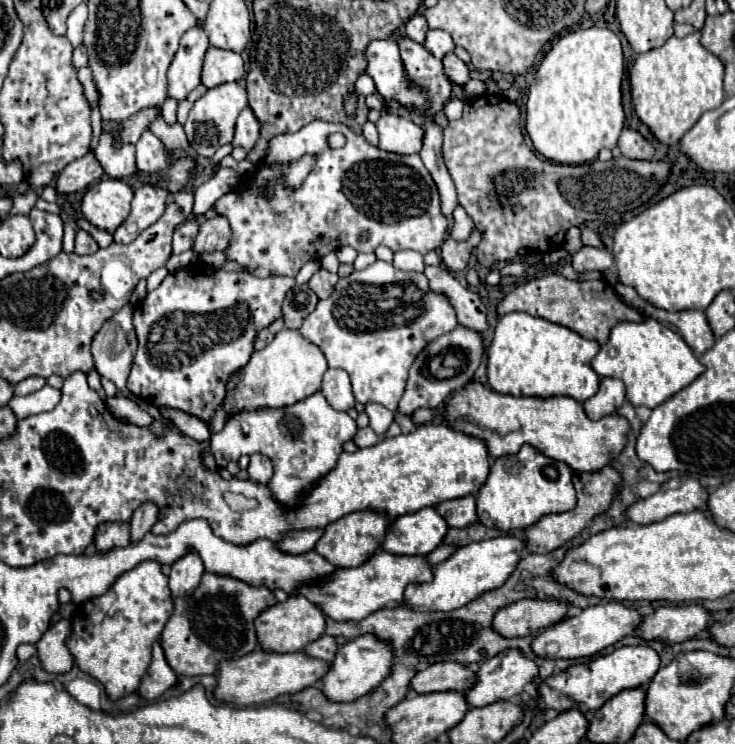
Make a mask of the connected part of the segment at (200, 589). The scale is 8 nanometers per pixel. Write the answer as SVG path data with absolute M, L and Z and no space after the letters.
M206 571L192 595L176 599L176 609L162 631L168 665L178 675L212 675L220 661L252 653L260 645L254 619L272 605L276 605L276 597L268 587L254 587L230 575Z

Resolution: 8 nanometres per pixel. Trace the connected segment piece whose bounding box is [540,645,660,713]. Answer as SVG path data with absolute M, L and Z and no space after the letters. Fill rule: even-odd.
M648 645L620 647L614 653L600 655L596 659L590 659L588 663L572 665L566 671L548 677L540 685L540 697L546 703L546 707L554 711L568 711L572 707L580 709L582 713L598 711L616 693L650 683L652 677L658 673L658 669L660 669L660 657L652 647Z

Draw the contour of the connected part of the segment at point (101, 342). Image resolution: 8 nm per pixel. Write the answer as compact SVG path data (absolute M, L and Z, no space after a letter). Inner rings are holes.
M124 305L120 311L116 311L108 321L104 321L104 325L100 327L100 331L94 335L92 339L92 355L94 355L94 363L96 363L96 371L110 379L118 390L128 399L138 404L144 411L146 411L154 419L162 417L157 407L138 397L134 396L126 388L126 379L128 379L128 373L130 373L130 367L132 367L132 359L134 359L134 353L136 353L136 333L134 333L134 325L132 325L132 305Z

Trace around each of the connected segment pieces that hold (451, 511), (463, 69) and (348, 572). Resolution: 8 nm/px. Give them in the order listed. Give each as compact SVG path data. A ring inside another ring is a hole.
M472 495L468 497L460 497L460 499L452 499L452 501L444 501L436 507L436 511L442 517L452 517L452 527L456 529L464 529L470 527L478 521L476 515L476 499Z
M446 53L444 59L442 59L442 65L444 65L446 77L448 77L452 83L464 85L464 83L470 79L470 71L468 71L466 63L460 61L454 53Z
M378 551L368 563L354 569L340 569L330 575L324 583L314 587L302 587L298 593L320 605L324 615L334 621L360 621L382 607L404 605L404 589L410 583L430 583L432 565L420 555L394 555L388 551Z

